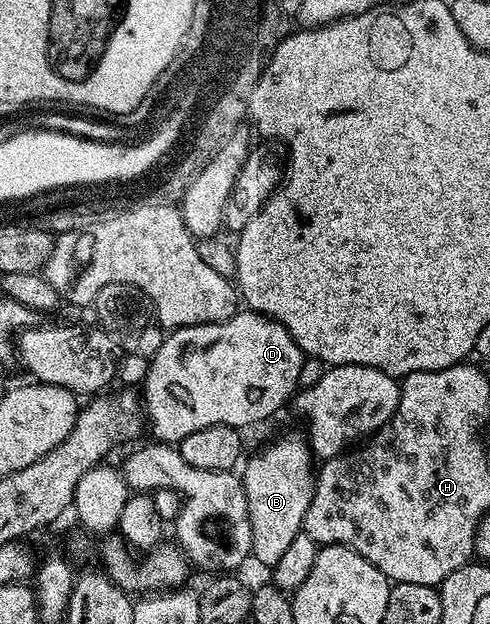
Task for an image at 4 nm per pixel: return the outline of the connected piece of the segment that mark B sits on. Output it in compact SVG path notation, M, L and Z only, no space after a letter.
M287 434L280 442L271 442L256 458L248 457L241 470L245 500L249 506L249 524L253 528L253 544L251 558L259 561L264 568L270 568L281 560L281 555L289 548L293 536L300 534L305 520L305 512L309 512L309 504L315 491L316 467L313 463L313 451L306 437L298 438L295 434Z

